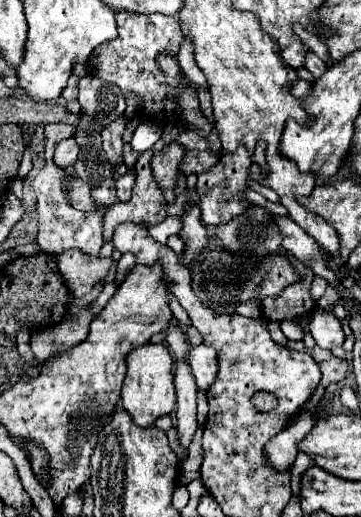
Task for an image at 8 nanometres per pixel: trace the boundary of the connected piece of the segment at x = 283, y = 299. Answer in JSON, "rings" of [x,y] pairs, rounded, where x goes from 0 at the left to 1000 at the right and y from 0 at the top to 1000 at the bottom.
{"rings":[[[792,491],[809,511],[825,518],[831,526],[831,542],[798,557],[787,557],[787,565],[759,576],[759,580],[726,580],[726,603],[731,615],[742,623],[781,623],[781,619],[814,619],[825,611],[859,607],[870,600],[870,580],[859,576],[859,549],[864,549],[864,522],[848,518],[831,503],[820,503],[814,495]]]}

